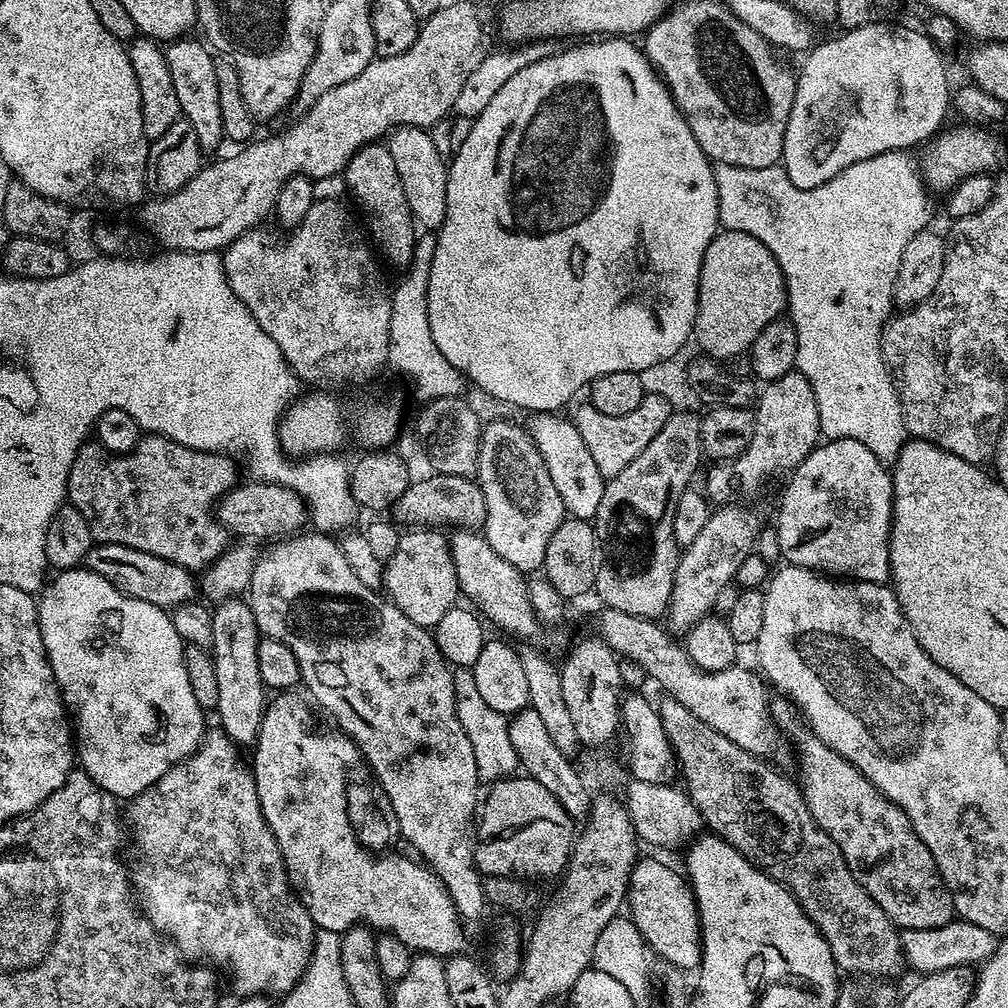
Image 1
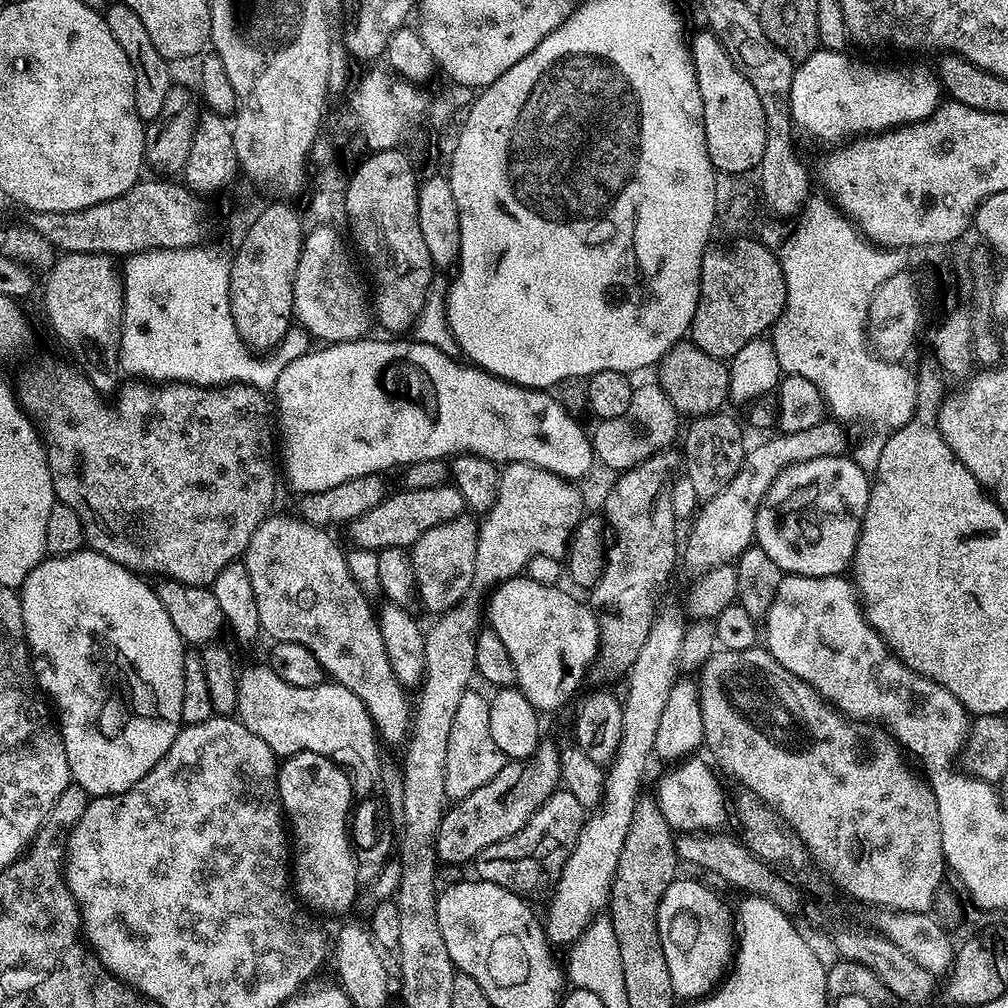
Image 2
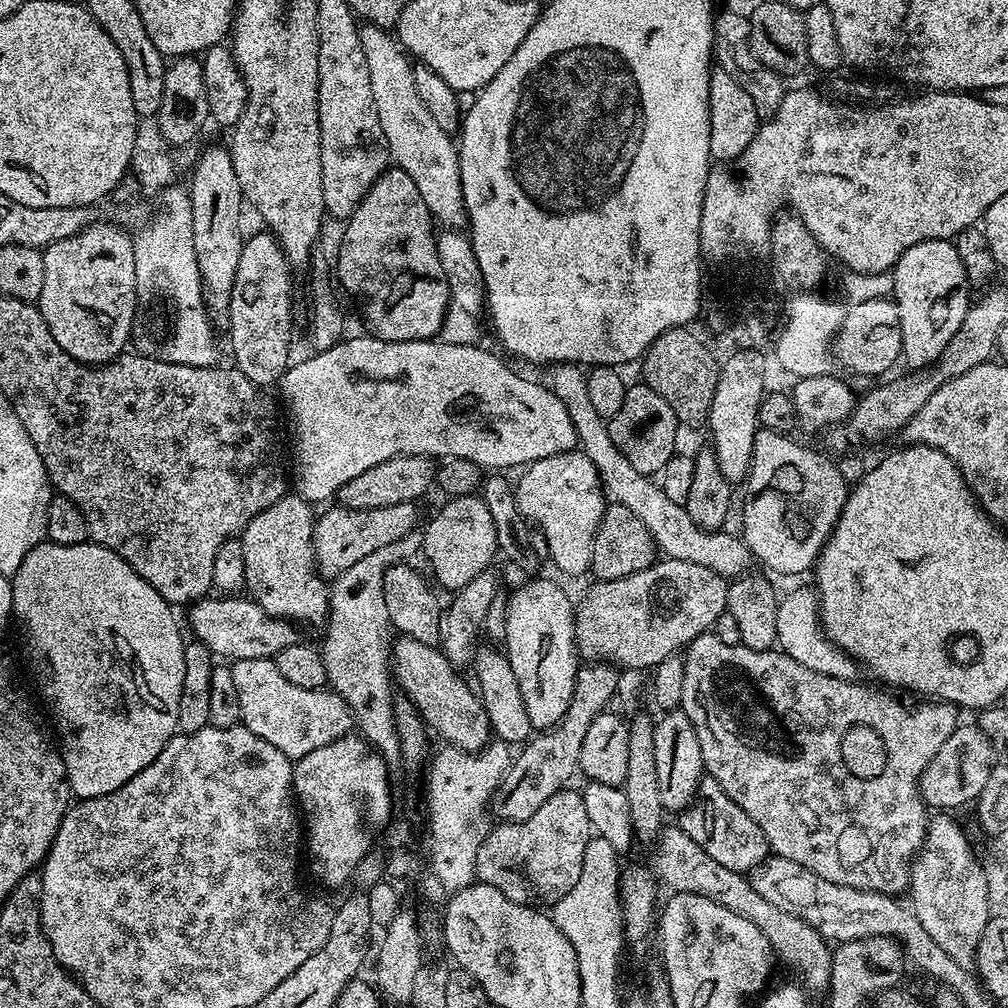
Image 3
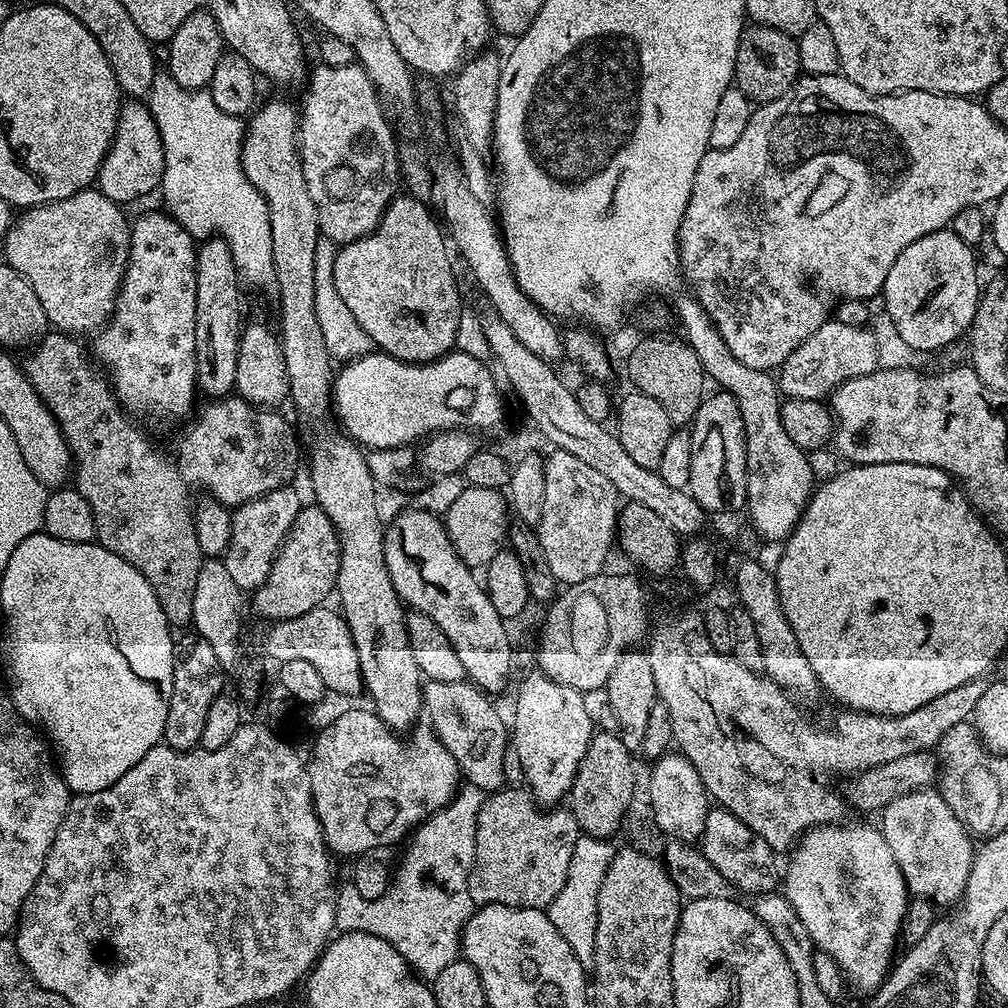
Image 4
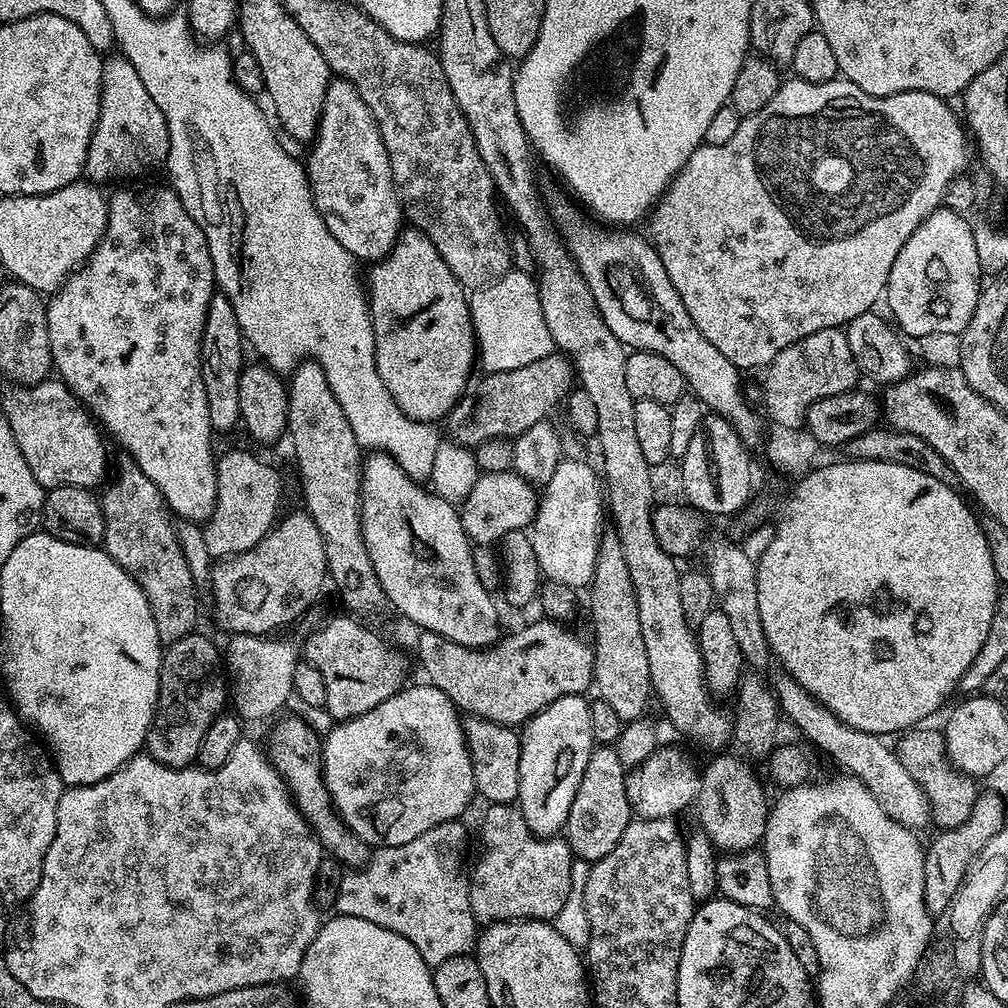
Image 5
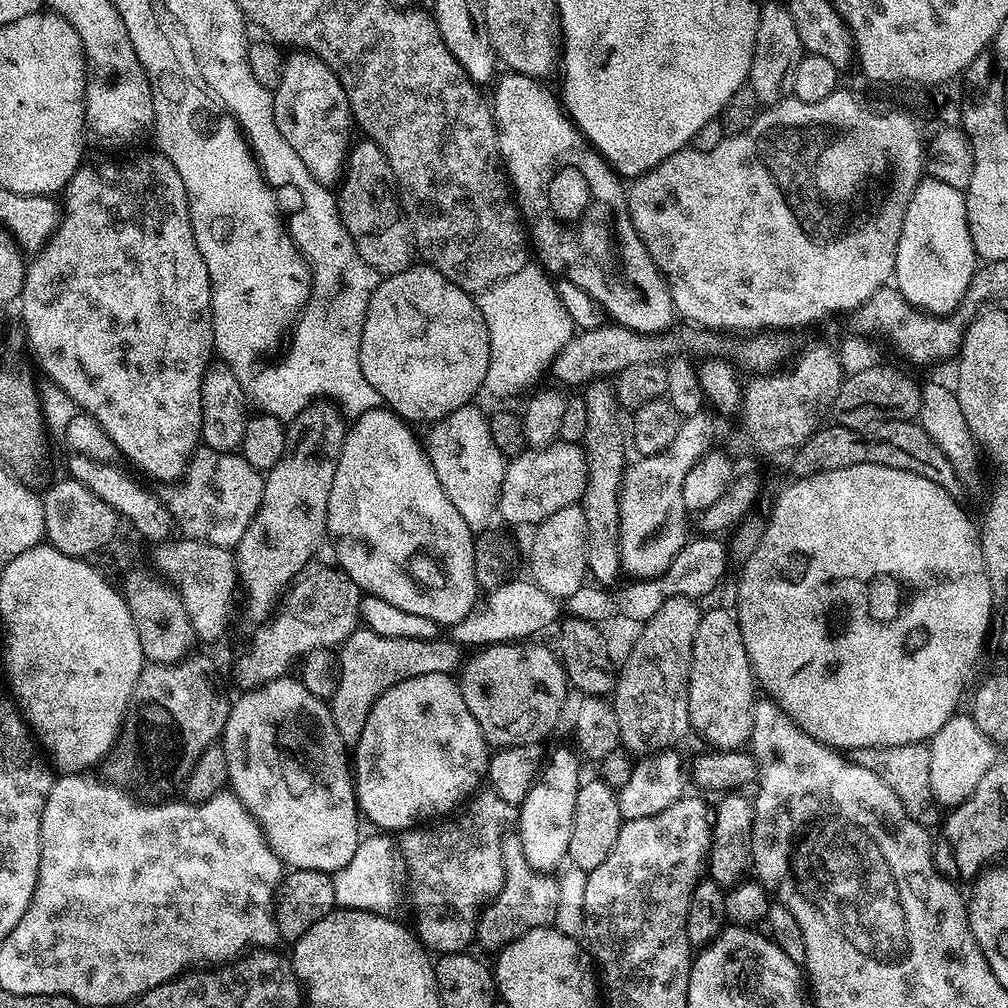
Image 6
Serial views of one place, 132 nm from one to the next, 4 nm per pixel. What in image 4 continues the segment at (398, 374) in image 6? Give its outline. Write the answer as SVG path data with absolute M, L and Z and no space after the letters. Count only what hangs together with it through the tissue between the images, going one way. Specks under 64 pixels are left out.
M411 194L397 195L388 203L388 209L382 214L376 229L343 245L334 258L334 286L342 302L346 302L350 314L358 318L358 326L370 334L373 345L379 351L405 360L407 364L428 364L453 351L462 313L460 288L452 273L452 260L448 257L450 244L445 229L433 209L428 209L424 203L423 199Z

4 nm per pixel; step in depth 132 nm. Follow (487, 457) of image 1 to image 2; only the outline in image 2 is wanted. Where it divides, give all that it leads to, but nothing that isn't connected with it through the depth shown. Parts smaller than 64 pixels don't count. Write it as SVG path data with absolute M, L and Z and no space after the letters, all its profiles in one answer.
M509 462L503 465L500 481L498 482L498 498L494 506L486 513L478 524L478 550L474 566L473 589L491 589L493 586L521 575L528 564L536 556L560 558L568 551L568 539L578 526L581 516L585 515L584 500L575 483L563 480L552 472L542 470L533 464Z

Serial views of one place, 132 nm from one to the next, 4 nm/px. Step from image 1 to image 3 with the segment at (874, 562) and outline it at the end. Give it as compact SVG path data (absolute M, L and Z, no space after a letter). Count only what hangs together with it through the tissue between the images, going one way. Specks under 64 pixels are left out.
M761 427L754 438L752 464L748 468L746 485L748 497L744 500L744 532L742 539L752 551L753 557L769 568L767 571L781 572L784 576L796 576L799 572L815 569L816 560L824 549L824 543L832 537L838 518L848 501L849 481L844 481L842 473L832 460L827 460L820 452L795 444L791 435Z

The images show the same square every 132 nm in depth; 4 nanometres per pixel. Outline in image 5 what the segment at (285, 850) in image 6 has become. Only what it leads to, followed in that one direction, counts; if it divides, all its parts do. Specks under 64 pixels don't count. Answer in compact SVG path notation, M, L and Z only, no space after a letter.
M280 720L272 732L270 756L277 772L284 777L285 785L292 799L296 801L296 807L300 809L300 813L320 839L320 846L325 853L348 864L344 866L349 869L363 868L370 859L370 846L345 826L332 805L332 799L324 785L321 737L319 735L316 737L315 730L304 720Z

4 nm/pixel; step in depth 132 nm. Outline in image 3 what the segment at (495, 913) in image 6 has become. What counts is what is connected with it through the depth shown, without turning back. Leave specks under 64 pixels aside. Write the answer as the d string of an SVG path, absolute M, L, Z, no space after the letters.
M561 790L546 798L522 822L497 823L478 850L476 880L494 886L494 890L502 890L508 900L519 904L540 902L536 900L555 902L565 896L574 882L578 882L578 874L582 874L582 858L594 835L583 795L572 791Z

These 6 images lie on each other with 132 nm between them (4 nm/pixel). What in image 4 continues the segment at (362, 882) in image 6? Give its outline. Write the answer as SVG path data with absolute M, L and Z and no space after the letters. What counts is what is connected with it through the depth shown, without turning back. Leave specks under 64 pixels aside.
M471 786L461 787L446 807L439 808L423 821L407 841L409 844L404 852L404 861L400 864L400 877L397 880L395 877L389 883L382 898L373 900L362 898L362 894L354 890L351 882L345 883L344 889L341 887L336 894L335 931L365 932L390 942L390 946L394 946L394 950L402 954L402 958L413 973L419 974L428 982L431 982L443 968L450 966L450 962L457 960L462 952L460 936L464 933L466 922L474 911L468 879L476 857L476 819L485 799L486 793L482 789Z

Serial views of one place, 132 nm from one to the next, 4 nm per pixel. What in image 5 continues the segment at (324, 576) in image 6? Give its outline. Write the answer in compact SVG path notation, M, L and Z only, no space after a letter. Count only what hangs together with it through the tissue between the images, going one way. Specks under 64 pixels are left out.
M235 633L224 650L226 678L229 685L229 701L235 715L243 721L262 720L278 711L293 695L294 670L299 653L288 642L261 636Z

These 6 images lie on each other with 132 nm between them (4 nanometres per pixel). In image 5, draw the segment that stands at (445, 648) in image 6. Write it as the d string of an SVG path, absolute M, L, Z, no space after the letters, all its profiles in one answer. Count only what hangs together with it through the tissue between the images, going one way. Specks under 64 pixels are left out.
M343 615L326 621L324 628L310 633L304 650L302 646L303 659L310 666L318 666L326 681L326 712L336 722L353 720L374 710L374 706L405 687L404 679L408 676L408 664L402 653L395 652L382 637L363 628L359 619Z

